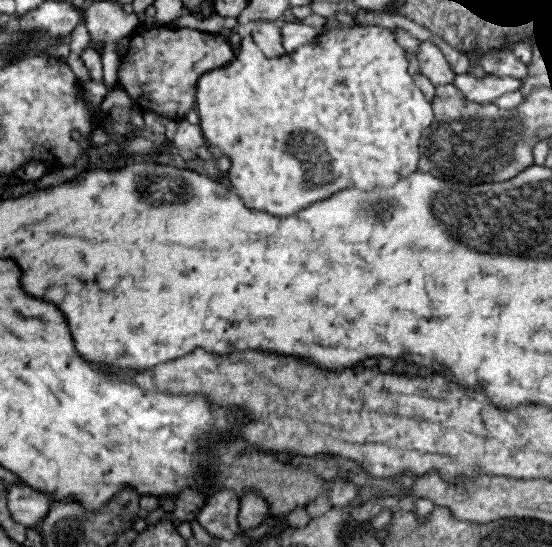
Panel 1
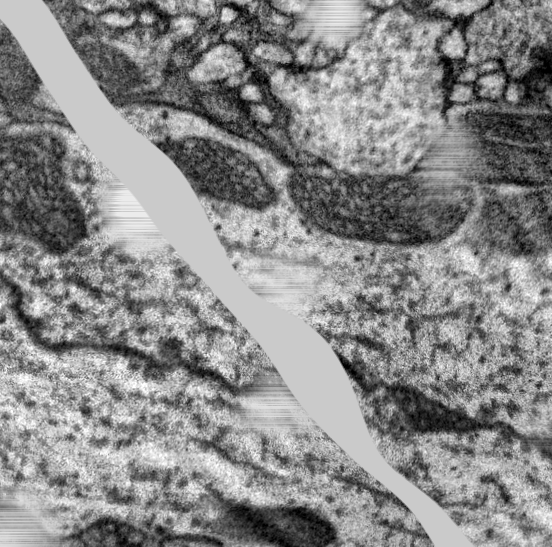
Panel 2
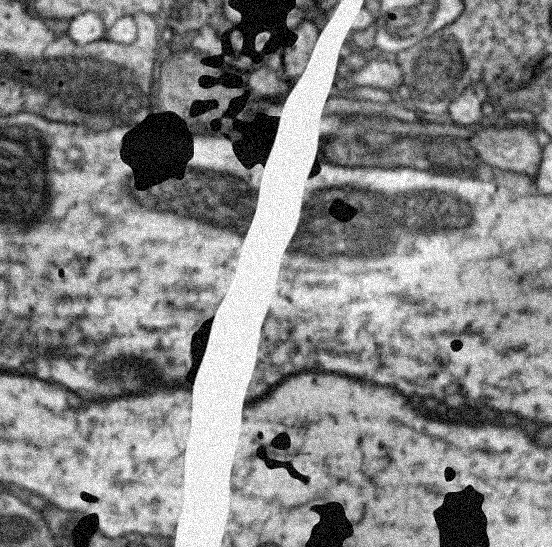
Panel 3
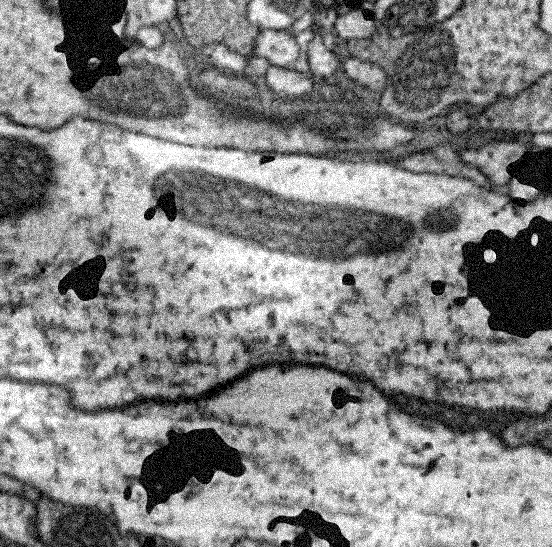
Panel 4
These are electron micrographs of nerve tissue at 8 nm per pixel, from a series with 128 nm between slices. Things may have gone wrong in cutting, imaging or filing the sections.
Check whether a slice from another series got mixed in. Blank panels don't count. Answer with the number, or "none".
none

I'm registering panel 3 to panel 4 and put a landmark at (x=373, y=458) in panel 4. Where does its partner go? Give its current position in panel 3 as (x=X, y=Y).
(x=389, y=462)

